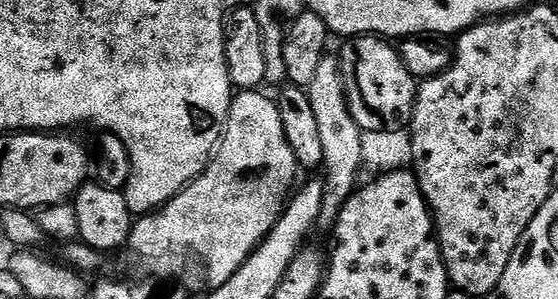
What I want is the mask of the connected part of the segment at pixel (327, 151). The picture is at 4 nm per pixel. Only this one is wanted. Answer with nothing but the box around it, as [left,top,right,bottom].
[306,55,363,232]

